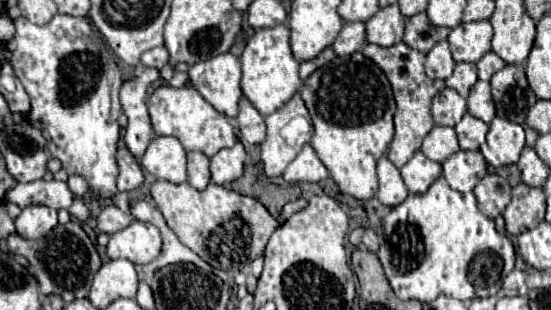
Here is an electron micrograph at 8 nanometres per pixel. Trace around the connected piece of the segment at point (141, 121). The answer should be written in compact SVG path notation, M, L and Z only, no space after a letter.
M144 68L144 72L136 78L130 78L120 88L120 102L124 108L124 114L128 116L128 126L124 134L124 142L128 150L140 158L148 146L148 142L154 138L146 100L148 100L148 86L158 80L156 68Z

